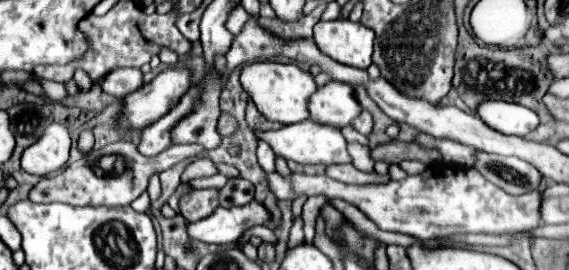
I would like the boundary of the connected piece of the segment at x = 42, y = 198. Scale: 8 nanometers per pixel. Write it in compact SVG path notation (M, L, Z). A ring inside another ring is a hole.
M126 140L112 142L100 150L90 150L80 160L68 164L60 172L44 176L30 190L30 200L32 202L66 202L66 204L74 204L74 206L128 206L142 192L146 192L152 174L160 174L160 172L172 168L174 164L178 164L180 160L198 156L202 152L204 152L204 146L188 144L188 146L170 146L154 158L146 158L138 152L136 144L132 144L132 142L126 142ZM106 154L114 154L114 158L122 160L120 174L114 174L114 170L108 172L108 170L100 168L100 158Z

